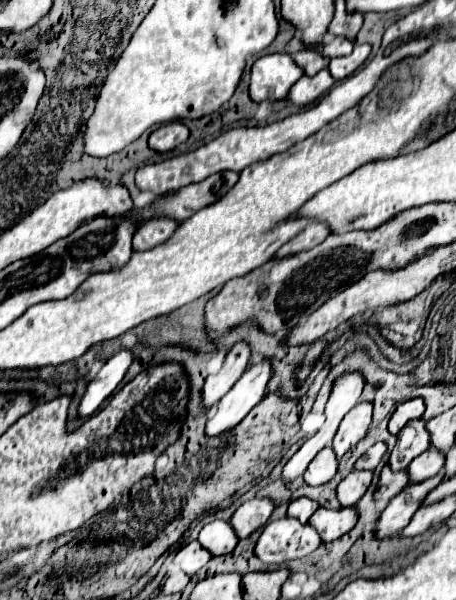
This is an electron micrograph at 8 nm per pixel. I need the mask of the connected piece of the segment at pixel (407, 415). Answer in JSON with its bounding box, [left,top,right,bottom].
[389,397,425,435]

